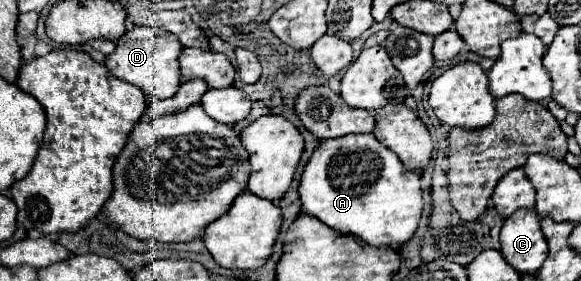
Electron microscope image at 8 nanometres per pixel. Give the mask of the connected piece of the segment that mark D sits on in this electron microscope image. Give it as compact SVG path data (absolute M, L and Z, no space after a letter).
M134 26L116 42L116 50L106 58L106 66L112 76L138 86L148 98L156 100L172 98L180 86L180 70L178 70L180 52L182 44L174 34L158 28Z

